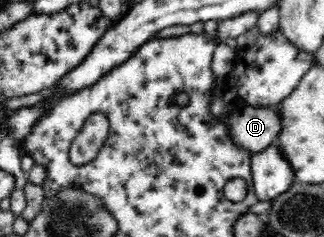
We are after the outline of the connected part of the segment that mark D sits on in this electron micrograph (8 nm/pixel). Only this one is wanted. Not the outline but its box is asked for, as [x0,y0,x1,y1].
[227,104,283,153]

